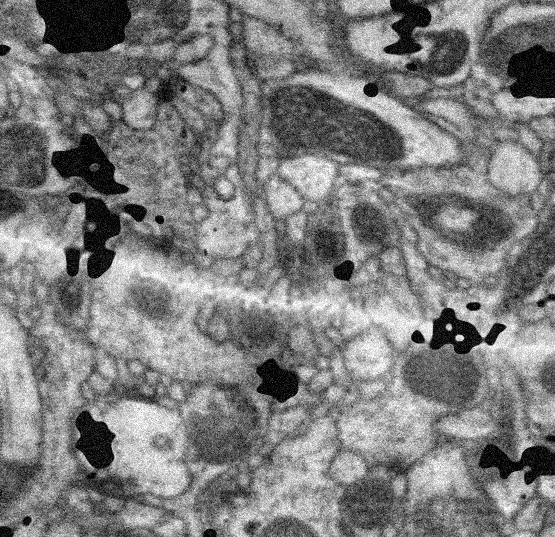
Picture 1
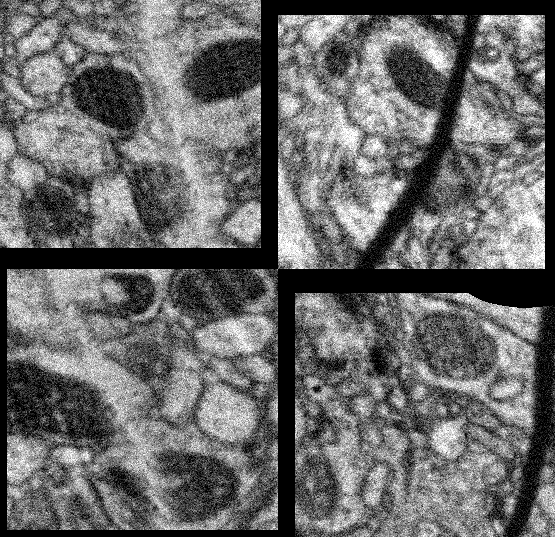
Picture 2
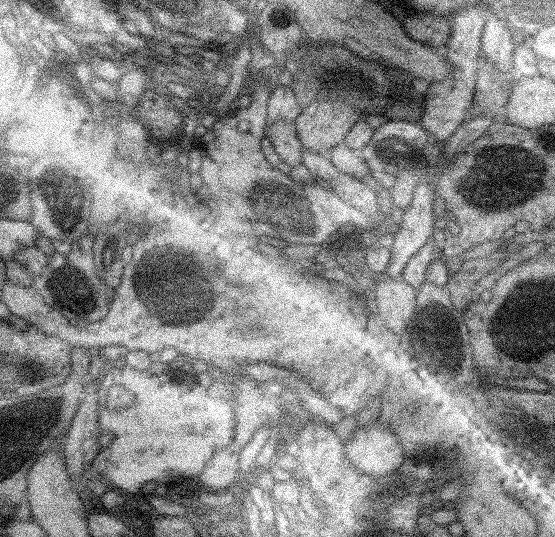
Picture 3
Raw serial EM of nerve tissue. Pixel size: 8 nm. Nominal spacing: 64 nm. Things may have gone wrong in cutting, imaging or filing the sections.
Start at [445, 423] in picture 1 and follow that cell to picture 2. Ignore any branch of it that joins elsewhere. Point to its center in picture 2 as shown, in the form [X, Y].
[143, 150]

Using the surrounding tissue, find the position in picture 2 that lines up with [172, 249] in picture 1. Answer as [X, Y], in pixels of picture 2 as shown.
[448, 31]

